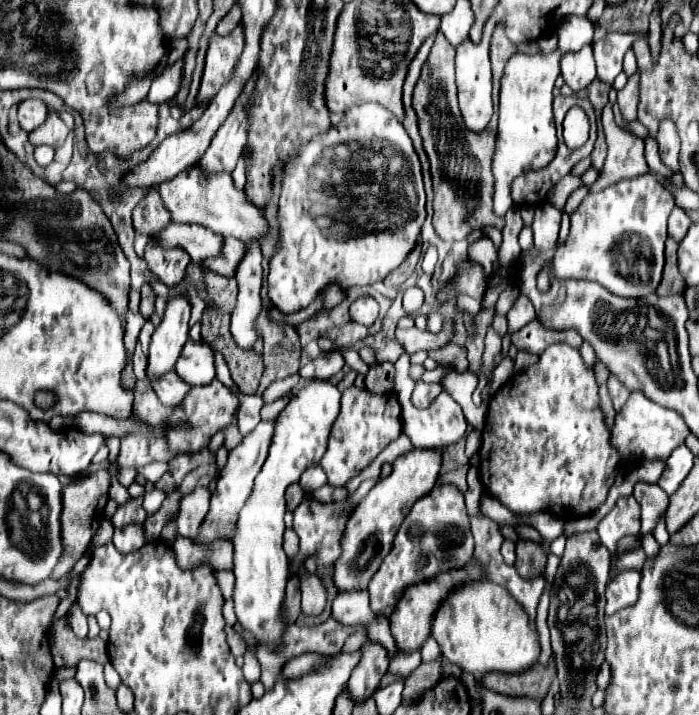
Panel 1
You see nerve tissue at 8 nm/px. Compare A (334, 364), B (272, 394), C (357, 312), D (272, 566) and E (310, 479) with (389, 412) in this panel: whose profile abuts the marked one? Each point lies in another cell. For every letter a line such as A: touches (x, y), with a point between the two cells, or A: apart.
A: apart
B: apart
C: apart
D: touches (331, 428)
E: touches (323, 471)

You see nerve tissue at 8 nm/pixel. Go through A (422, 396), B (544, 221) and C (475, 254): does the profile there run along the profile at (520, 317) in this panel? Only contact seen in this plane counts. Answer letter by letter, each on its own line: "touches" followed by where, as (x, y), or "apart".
A: apart
B: apart
C: apart

